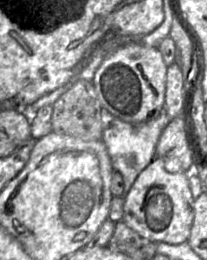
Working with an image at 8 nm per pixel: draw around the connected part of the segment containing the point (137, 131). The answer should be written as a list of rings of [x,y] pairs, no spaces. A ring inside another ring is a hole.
[[[102,108],[101,117],[103,123],[102,141],[107,147],[113,169],[120,172],[123,177],[124,195],[122,197],[125,198],[125,195],[131,189],[139,174],[156,157],[157,143],[162,132],[171,120],[163,112],[158,117],[147,122],[132,124],[122,121],[105,108]]]

